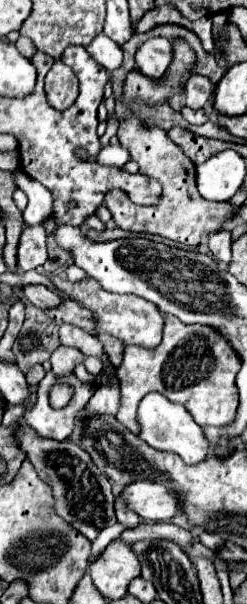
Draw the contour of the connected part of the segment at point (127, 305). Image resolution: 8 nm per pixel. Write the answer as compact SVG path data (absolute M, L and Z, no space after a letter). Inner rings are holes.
M93 278L83 280L79 284L71 284L69 280L57 280L57 288L67 292L69 296L73 296L81 306L89 308L91 312L95 312L95 320L97 320L97 330L99 332L107 332L119 340L123 340L125 344L135 344L143 346L143 348L155 348L161 342L163 336L163 314L155 308L155 304L133 296L133 294L111 294L107 290L103 290Z

